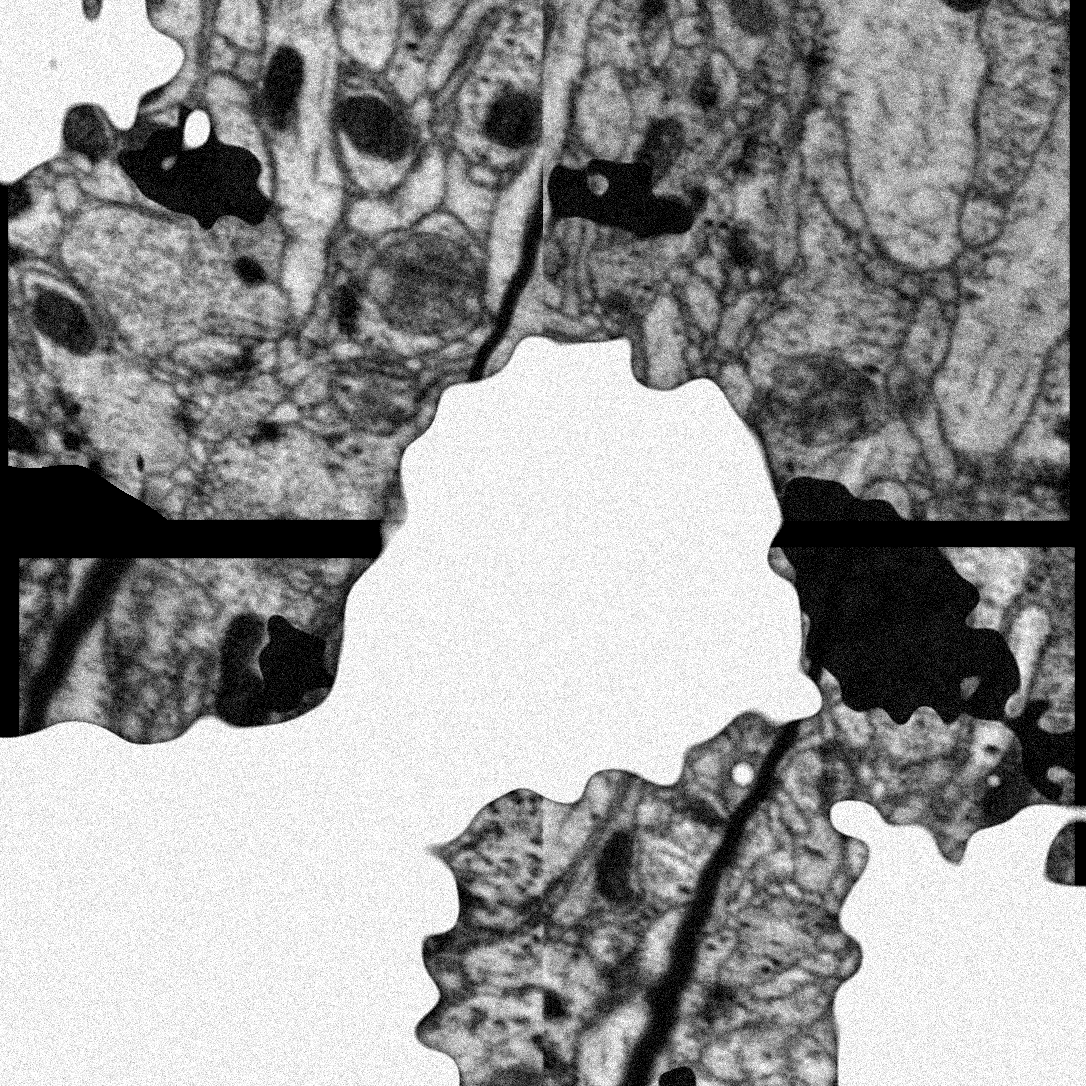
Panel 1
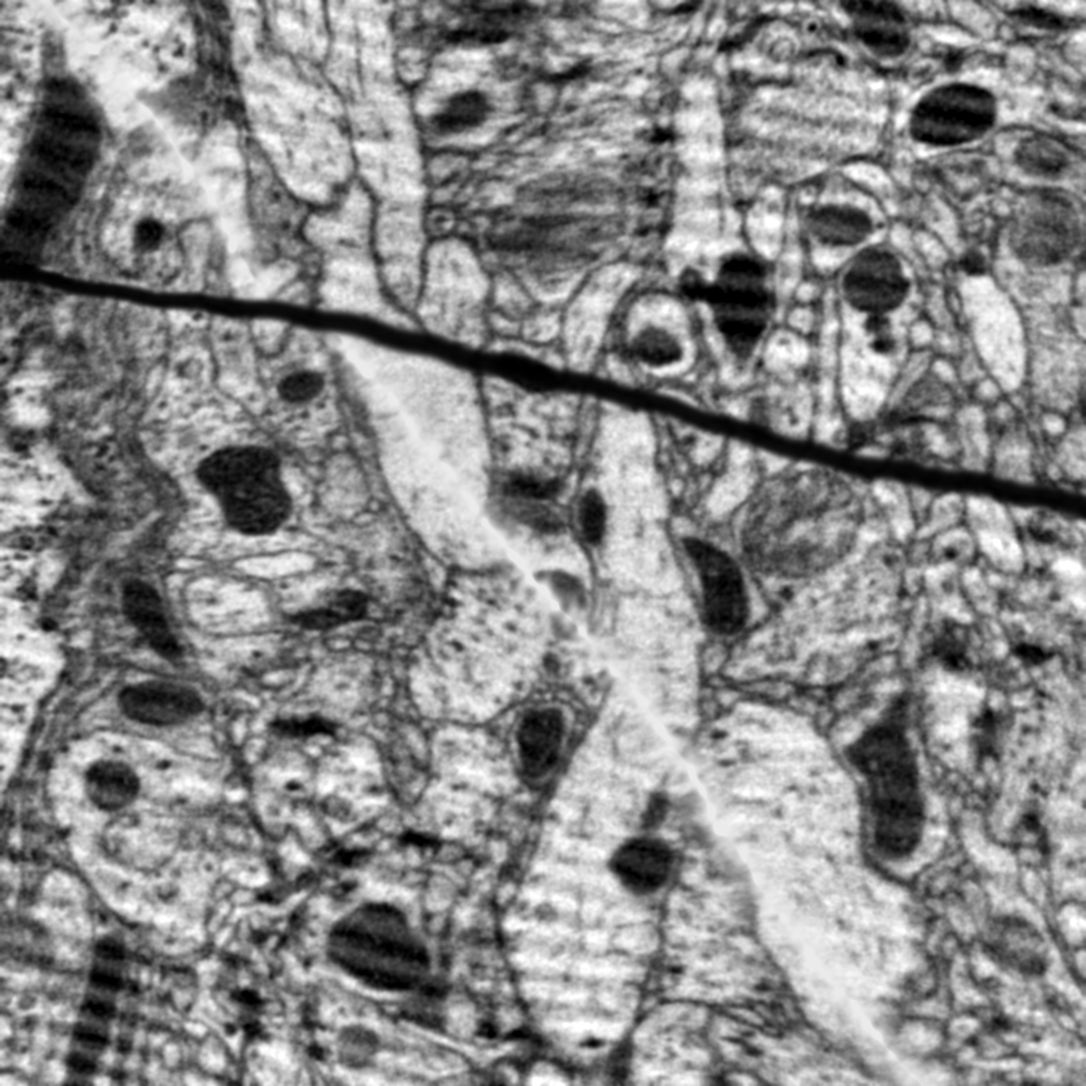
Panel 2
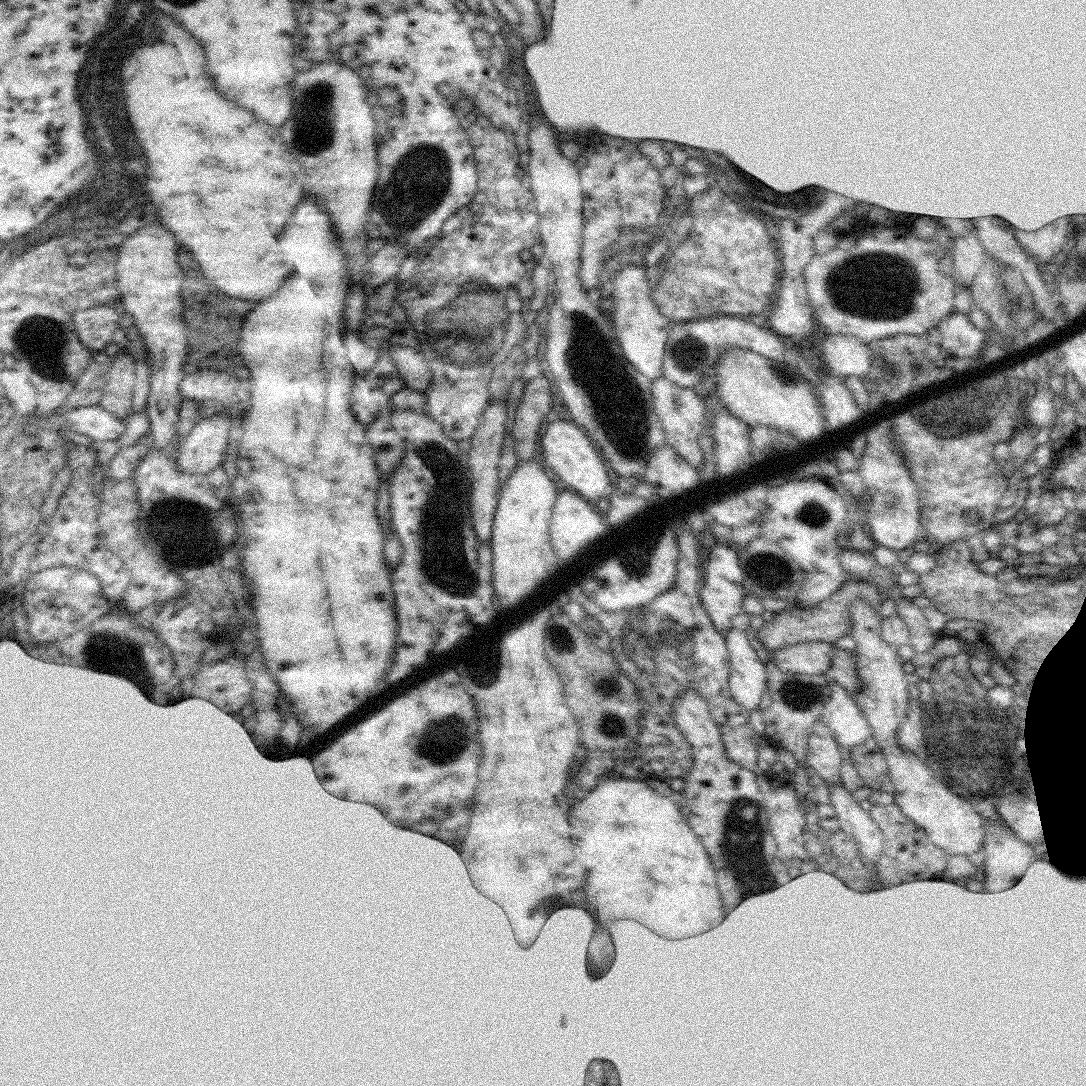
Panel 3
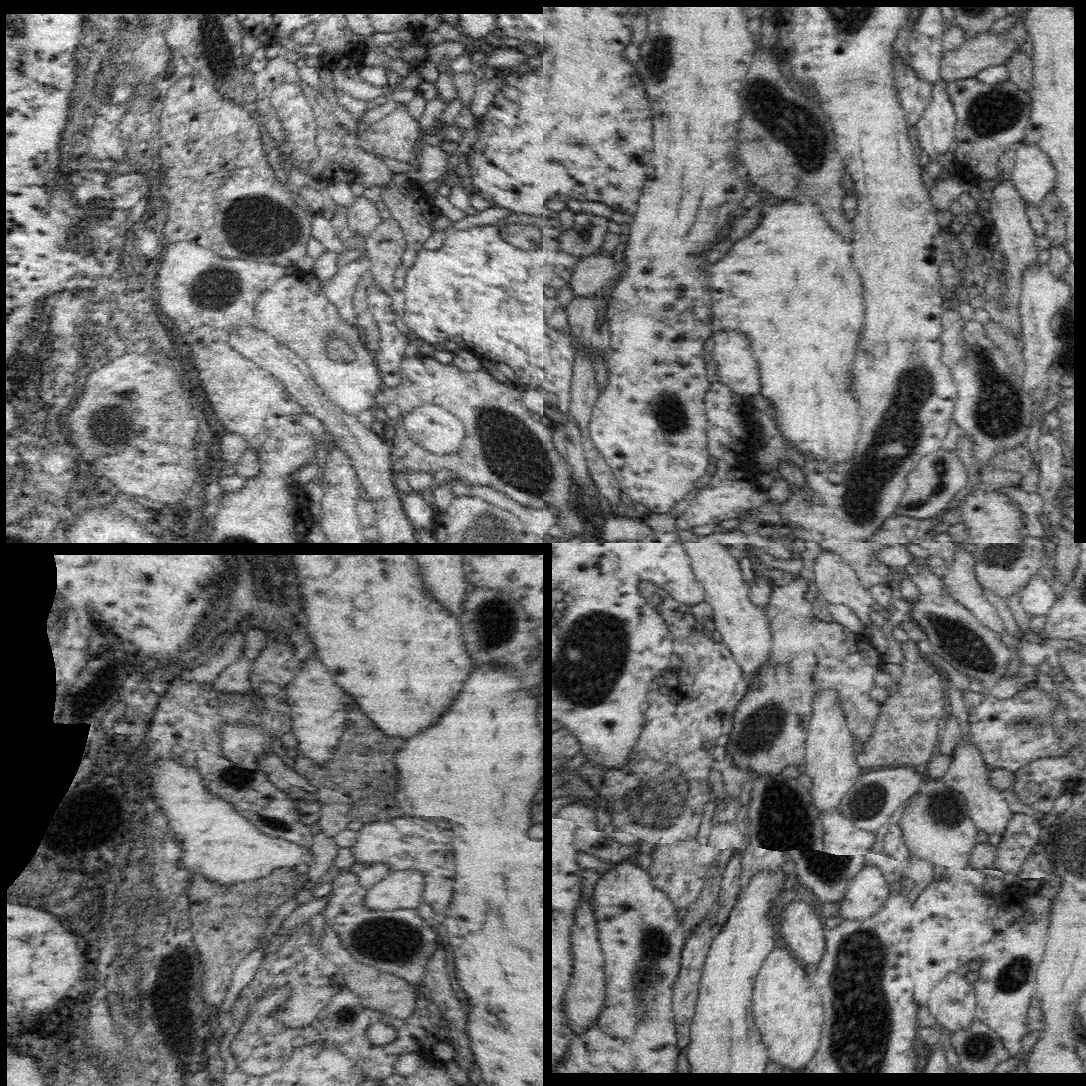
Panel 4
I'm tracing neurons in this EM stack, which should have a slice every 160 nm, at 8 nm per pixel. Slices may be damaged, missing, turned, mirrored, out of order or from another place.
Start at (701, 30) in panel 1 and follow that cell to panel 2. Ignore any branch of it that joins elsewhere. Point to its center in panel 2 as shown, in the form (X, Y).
(1075, 924)

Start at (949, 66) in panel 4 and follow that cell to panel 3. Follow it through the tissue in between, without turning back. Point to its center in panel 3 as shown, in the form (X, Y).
(830, 620)

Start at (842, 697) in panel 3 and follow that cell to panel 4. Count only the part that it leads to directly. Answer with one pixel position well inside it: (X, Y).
(1034, 177)

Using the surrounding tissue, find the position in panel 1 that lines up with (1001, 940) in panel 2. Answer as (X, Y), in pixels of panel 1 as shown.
(760, 15)

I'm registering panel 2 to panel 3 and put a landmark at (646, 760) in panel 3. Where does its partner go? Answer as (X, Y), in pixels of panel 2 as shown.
(788, 666)

